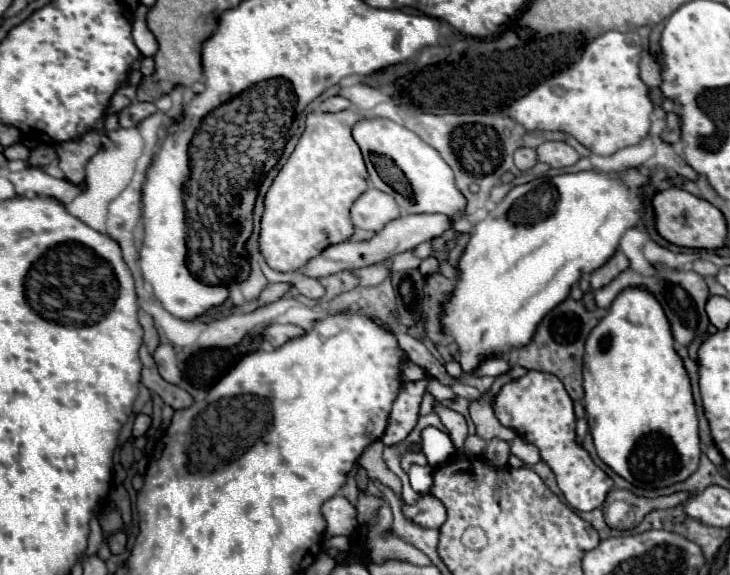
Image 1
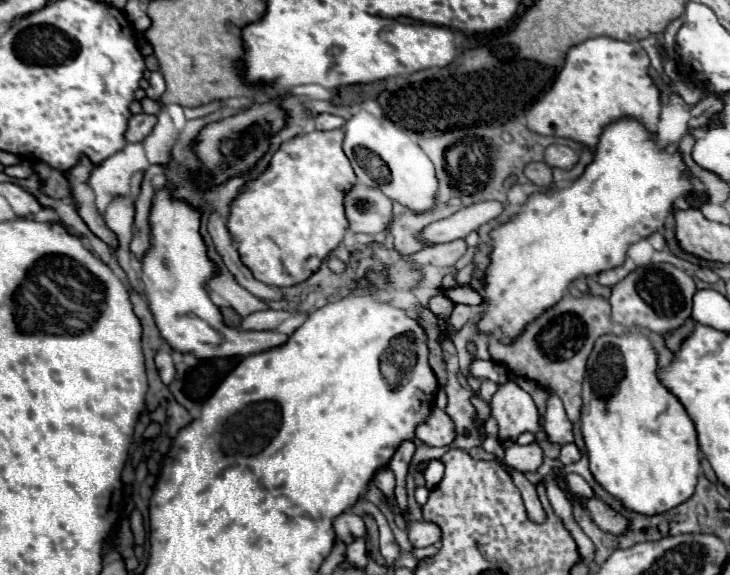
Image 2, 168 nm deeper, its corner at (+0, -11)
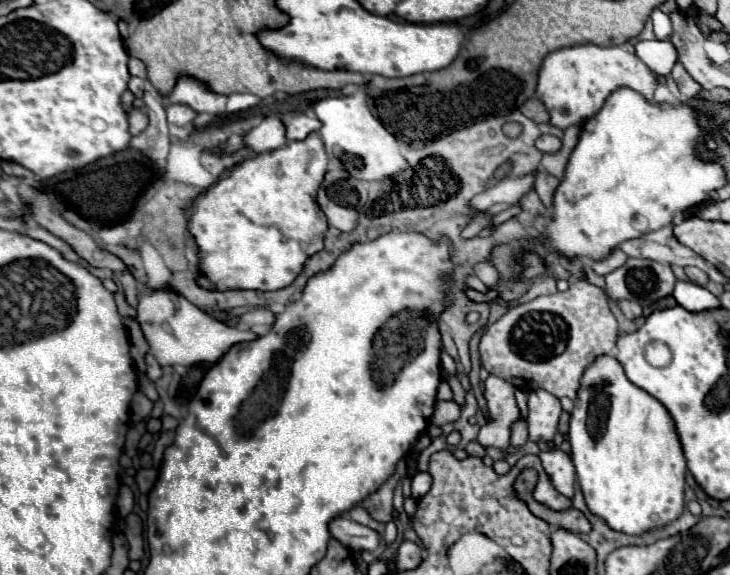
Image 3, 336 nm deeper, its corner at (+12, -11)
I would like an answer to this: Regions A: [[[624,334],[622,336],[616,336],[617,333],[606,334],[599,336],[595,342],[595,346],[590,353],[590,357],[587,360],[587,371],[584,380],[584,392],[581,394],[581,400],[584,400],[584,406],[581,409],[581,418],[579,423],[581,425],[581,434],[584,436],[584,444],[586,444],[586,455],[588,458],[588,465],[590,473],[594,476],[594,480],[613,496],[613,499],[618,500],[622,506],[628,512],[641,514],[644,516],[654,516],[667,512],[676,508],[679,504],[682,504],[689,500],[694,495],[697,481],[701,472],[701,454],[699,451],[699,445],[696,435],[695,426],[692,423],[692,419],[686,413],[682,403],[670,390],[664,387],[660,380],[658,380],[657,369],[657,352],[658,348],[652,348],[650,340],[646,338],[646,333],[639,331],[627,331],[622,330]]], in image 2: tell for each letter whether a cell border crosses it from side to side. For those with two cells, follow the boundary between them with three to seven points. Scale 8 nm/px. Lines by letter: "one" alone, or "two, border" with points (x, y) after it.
A: one

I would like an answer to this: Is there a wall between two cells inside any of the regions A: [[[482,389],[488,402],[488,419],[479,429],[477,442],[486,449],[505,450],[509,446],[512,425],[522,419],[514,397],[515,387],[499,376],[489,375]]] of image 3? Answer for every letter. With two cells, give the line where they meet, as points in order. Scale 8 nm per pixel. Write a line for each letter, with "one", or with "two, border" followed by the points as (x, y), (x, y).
A: one

